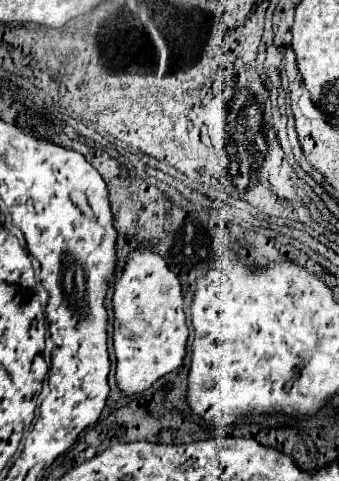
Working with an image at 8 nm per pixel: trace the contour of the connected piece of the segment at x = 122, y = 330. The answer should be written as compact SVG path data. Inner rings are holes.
M148 248L128 254L128 262L114 282L114 352L116 352L116 384L124 396L142 394L160 376L176 370L186 354L186 316L182 310L182 290L176 274L166 266L164 258Z

